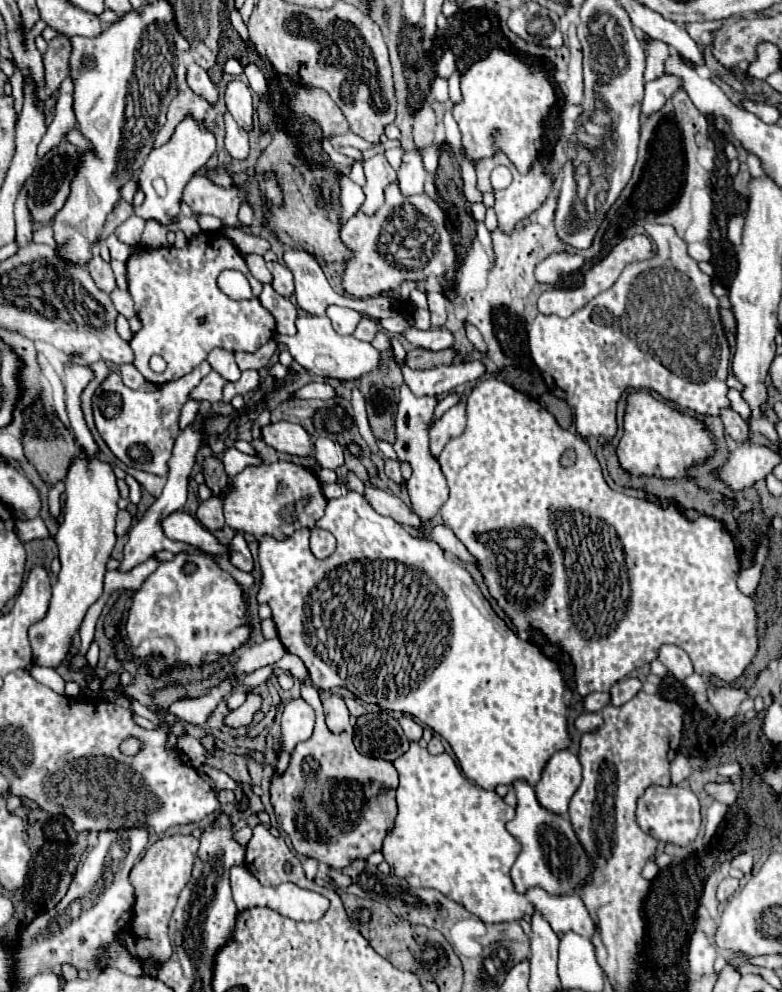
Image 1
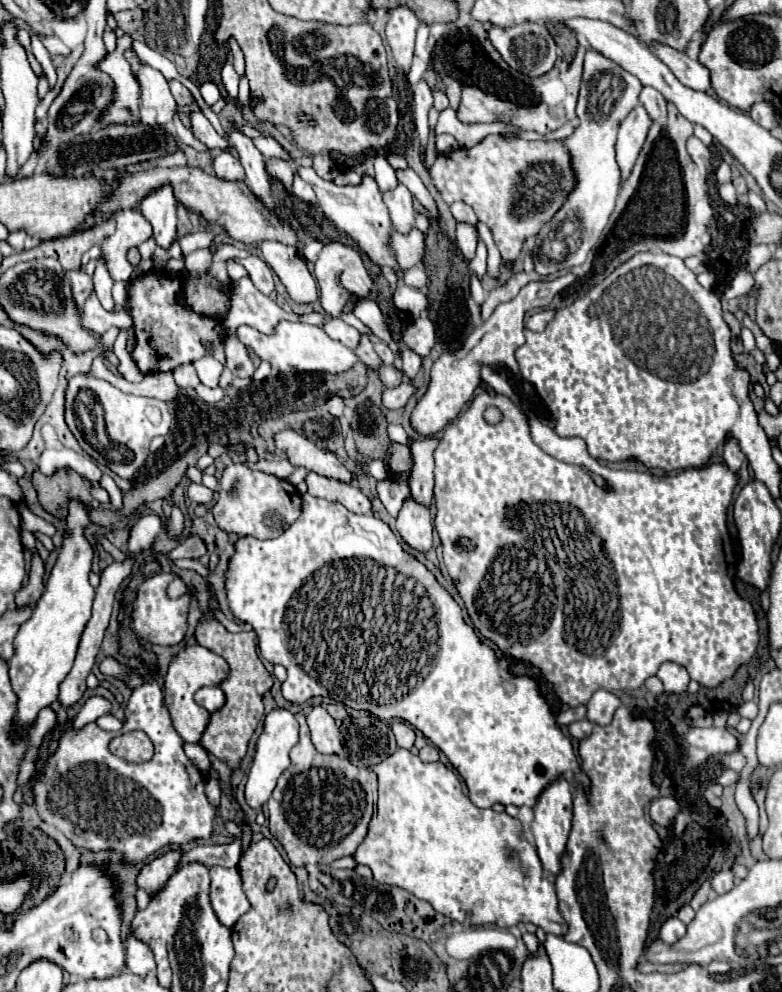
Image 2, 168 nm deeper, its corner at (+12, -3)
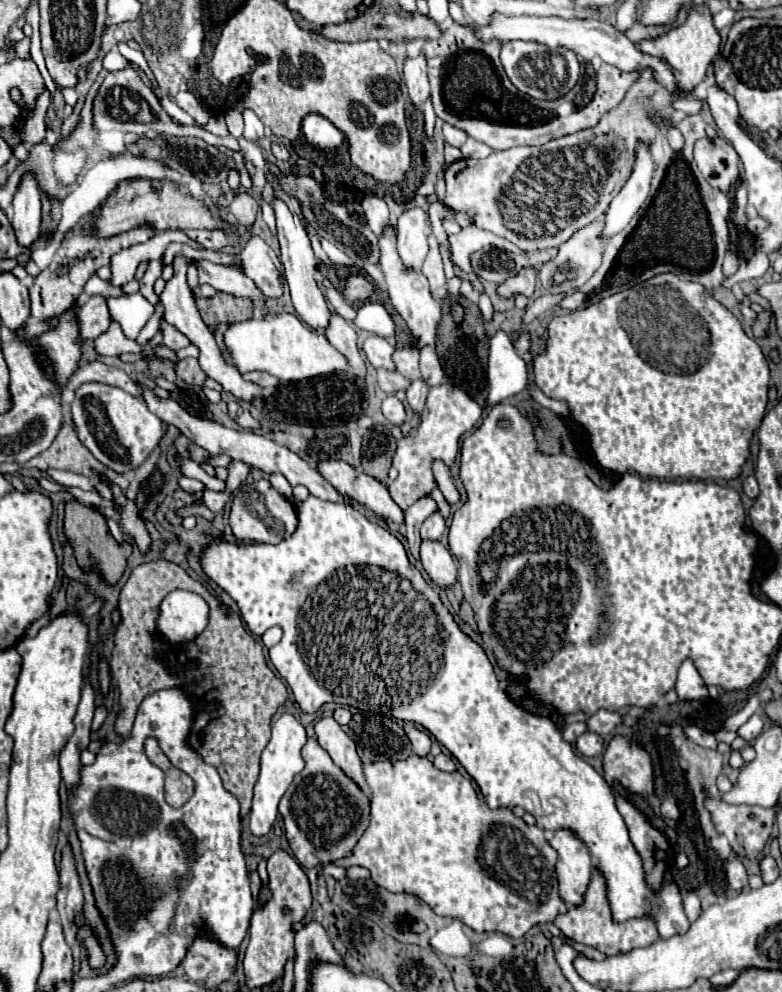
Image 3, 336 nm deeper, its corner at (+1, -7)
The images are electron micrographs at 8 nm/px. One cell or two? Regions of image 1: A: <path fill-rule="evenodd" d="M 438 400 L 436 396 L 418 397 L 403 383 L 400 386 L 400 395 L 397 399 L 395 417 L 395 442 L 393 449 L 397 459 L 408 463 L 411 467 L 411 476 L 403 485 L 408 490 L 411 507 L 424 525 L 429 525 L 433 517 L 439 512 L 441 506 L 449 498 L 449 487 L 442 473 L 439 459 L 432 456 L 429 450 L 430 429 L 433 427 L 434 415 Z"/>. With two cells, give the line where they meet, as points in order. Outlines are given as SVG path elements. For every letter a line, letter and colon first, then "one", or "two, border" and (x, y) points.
A: one

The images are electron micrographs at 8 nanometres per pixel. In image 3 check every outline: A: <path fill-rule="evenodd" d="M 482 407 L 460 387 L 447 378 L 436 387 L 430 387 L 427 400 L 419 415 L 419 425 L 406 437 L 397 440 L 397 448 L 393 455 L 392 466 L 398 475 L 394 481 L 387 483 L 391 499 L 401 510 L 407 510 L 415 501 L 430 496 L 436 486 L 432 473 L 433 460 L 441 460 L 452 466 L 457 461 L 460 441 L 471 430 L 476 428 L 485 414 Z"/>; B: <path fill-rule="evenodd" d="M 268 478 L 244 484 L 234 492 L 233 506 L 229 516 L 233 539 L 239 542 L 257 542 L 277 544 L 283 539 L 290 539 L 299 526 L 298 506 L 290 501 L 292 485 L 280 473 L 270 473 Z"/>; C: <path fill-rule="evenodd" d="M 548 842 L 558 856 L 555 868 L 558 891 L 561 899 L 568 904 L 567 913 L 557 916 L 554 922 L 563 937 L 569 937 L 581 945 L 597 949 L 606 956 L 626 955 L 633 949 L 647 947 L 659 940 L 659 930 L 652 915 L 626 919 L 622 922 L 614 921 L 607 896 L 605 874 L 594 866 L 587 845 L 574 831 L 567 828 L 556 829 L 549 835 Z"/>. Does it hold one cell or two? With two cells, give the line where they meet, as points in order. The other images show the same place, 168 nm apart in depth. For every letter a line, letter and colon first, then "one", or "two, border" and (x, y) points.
A: one
B: two, border (268, 478), (277, 490), (289, 498)
C: two, border (593, 865), (586, 889), (582, 893), (582, 901), (579, 904), (568, 904)

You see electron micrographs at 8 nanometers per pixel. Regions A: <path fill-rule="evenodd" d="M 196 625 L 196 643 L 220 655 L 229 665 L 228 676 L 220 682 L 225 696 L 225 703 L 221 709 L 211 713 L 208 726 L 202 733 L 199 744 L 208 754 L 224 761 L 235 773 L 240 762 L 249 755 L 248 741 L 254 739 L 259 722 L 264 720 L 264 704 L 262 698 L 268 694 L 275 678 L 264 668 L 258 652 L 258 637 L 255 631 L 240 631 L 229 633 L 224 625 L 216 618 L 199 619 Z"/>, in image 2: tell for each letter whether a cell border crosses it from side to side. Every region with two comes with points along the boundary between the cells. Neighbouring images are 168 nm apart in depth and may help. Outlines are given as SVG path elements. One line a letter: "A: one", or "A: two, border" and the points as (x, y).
A: one

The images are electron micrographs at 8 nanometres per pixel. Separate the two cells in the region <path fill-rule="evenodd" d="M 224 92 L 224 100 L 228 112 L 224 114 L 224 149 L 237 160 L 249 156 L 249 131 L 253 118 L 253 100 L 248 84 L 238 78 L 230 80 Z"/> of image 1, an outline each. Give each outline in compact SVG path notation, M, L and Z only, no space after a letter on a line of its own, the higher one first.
M238 78L230 80L227 84L224 92L227 111L232 114L239 126L250 131L254 112L252 91L248 84L244 84Z
M226 112L224 114L224 126L225 135L224 136L224 149L230 153L232 158L237 160L246 159L249 156L250 146L249 146L249 131L246 131L243 126L239 126L238 122L234 120L232 114Z

